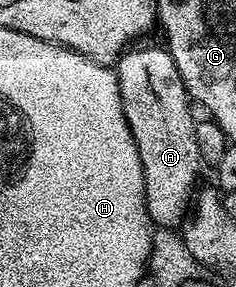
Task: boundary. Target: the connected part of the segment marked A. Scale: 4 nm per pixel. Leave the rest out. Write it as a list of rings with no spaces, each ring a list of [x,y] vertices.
[[[136,44],[125,50],[121,54],[119,62],[114,66],[118,88],[122,96],[122,112],[126,112],[126,124],[130,124],[130,132],[134,136],[134,144],[138,148],[138,156],[142,160],[146,208],[157,227],[176,228],[189,217],[194,205],[194,195],[198,190],[196,173],[202,169],[198,139],[194,137],[194,128],[198,118],[197,115],[192,115],[193,103],[189,99],[188,89],[184,86],[182,76],[170,56],[170,52],[163,45],[140,45],[144,44]]]

